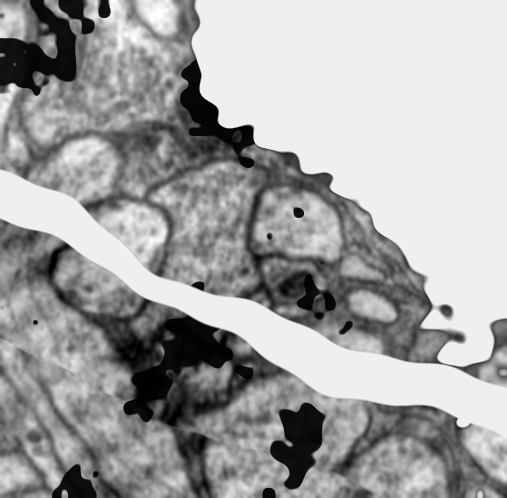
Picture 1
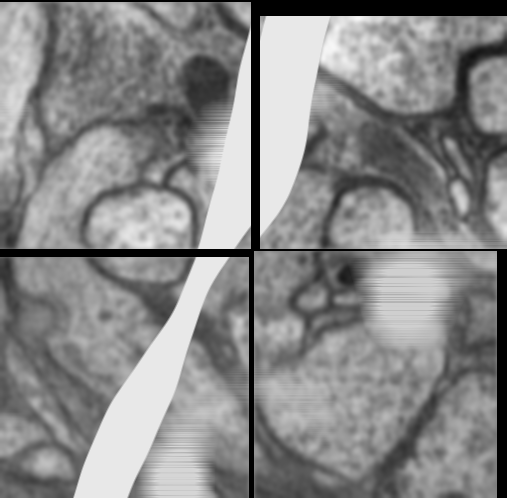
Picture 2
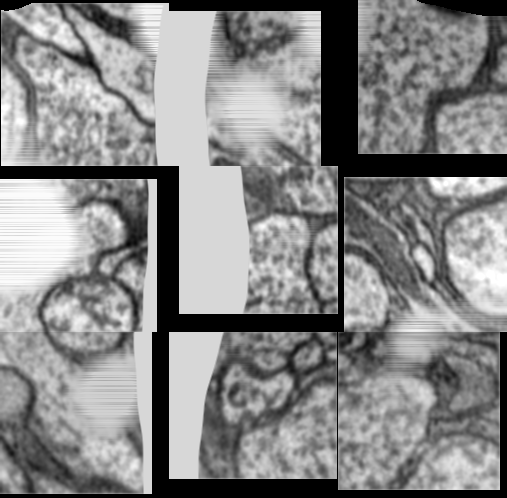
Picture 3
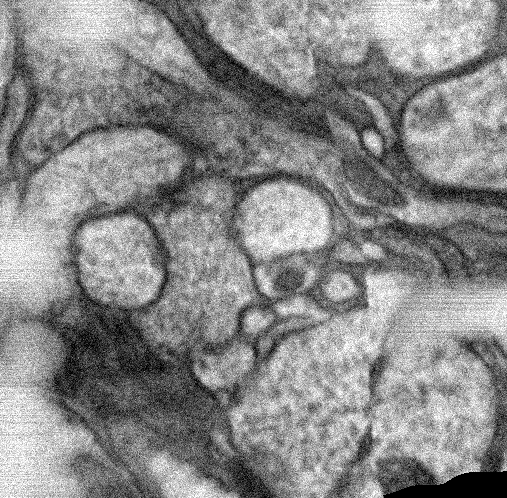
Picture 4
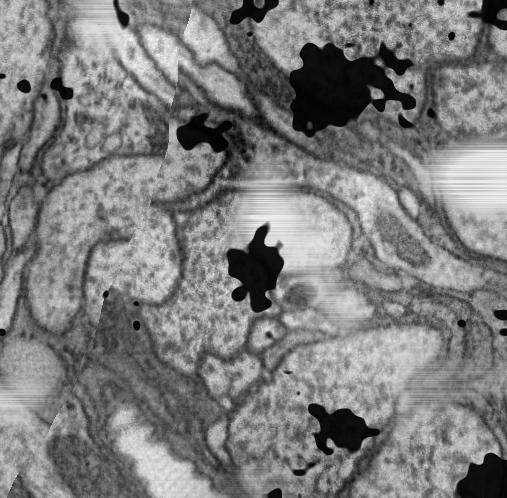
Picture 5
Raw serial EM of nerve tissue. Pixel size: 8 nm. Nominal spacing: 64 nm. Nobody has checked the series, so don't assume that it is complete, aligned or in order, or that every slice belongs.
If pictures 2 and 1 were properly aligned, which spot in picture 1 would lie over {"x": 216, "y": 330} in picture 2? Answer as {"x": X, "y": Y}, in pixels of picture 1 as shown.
{"x": 146, "y": 362}

